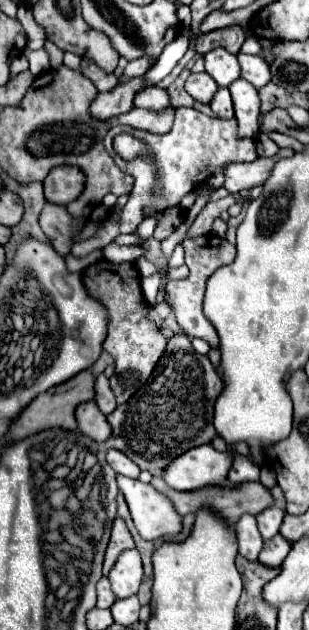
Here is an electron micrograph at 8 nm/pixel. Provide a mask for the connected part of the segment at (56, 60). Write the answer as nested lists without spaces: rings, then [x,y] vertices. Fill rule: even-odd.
[[[48,38],[44,40],[44,50],[48,52],[52,66],[60,66],[60,64],[62,64],[62,54],[64,54],[64,52],[58,50],[58,48],[52,44],[52,40],[48,40]]]

